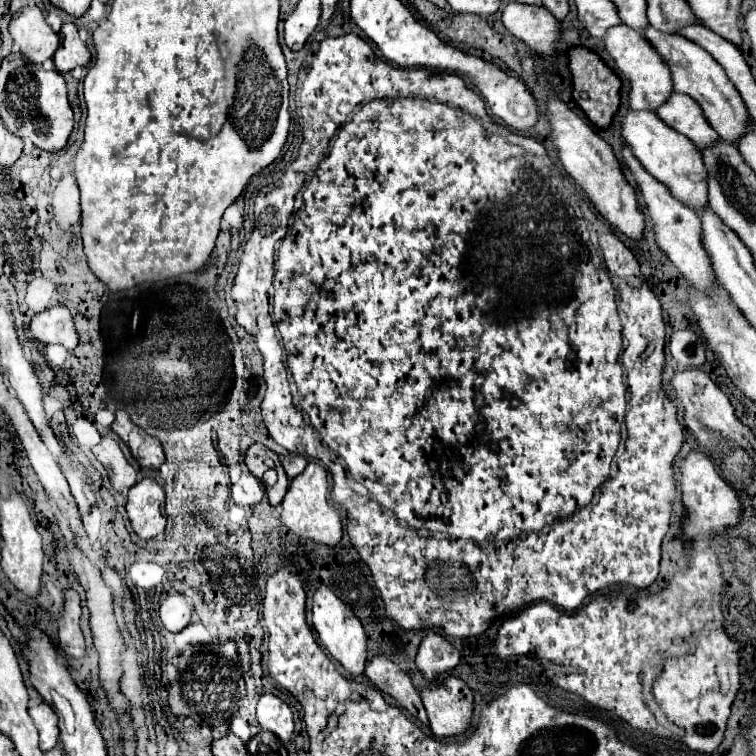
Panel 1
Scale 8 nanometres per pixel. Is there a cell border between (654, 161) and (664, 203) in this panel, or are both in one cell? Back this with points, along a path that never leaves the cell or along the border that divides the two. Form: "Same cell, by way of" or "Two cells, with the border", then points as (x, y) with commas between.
Two cells, with the border (623, 143), (630, 147), (632, 154), (636, 156), (640, 164), (656, 180), (668, 186), (672, 196), (695, 209)

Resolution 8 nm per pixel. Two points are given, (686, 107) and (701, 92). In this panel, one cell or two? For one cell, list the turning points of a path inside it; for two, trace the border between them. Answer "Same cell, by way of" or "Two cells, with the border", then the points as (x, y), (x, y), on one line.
Two cells, with the border (673, 91), (687, 94), (696, 100), (700, 108), (702, 108), (706, 120), (719, 134), (720, 138)

